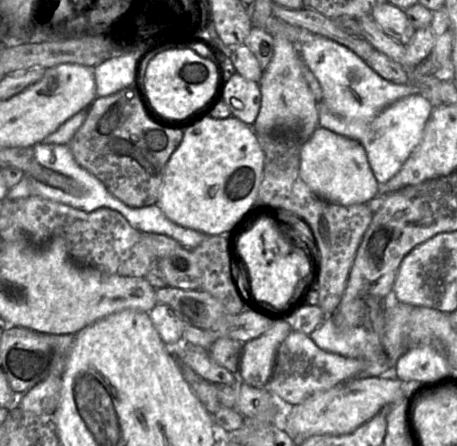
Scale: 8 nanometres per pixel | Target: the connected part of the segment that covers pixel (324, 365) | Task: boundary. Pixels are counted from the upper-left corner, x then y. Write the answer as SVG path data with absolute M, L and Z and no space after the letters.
M292 330L277 349L272 376L264 387L287 403L297 405L316 392L326 391L357 377L363 368L362 359L324 351L314 343L310 335Z

